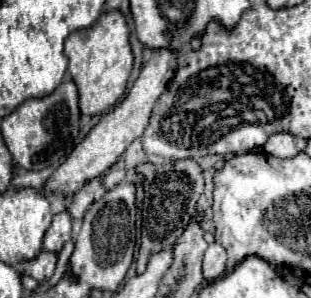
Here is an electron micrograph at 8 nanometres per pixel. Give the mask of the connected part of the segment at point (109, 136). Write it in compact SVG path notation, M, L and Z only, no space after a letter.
M163 49L163 53L153 53L151 59L141 69L141 73L139 73L135 85L131 87L131 91L127 93L127 97L113 111L109 111L101 117L101 121L85 135L85 139L69 153L69 157L45 181L43 189L47 191L47 197L75 195L77 191L81 191L83 185L87 185L89 181L103 175L125 153L125 149L137 137L143 135L143 131L149 123L151 109L153 109L155 101L161 97L161 93L167 89L175 69L177 69L177 55L167 53L167 49Z

